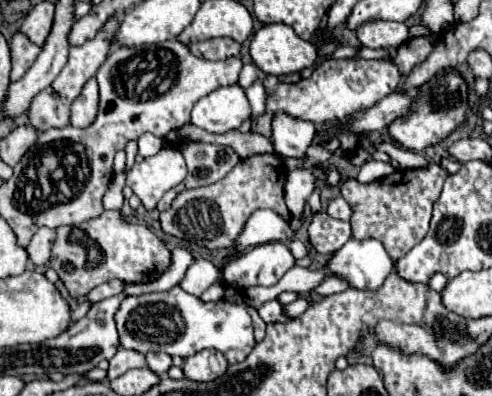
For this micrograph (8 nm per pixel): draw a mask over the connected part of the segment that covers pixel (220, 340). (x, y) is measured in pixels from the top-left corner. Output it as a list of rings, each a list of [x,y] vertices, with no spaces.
[[[180,286],[168,292],[142,294],[124,298],[116,312],[116,326],[120,330],[120,344],[136,352],[168,352],[170,356],[188,358],[200,350],[214,348],[224,354],[228,364],[242,362],[254,348],[252,318],[244,304],[228,300],[204,302],[192,294],[186,294]]]

